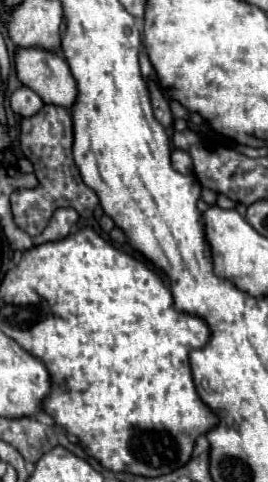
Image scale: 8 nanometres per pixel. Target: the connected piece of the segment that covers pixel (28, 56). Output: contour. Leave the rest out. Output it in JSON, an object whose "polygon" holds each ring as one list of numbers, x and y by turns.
{"polygon":[[22,48,16,54,16,72,24,86,34,90,44,104,72,108,78,86,62,54,40,48]]}

